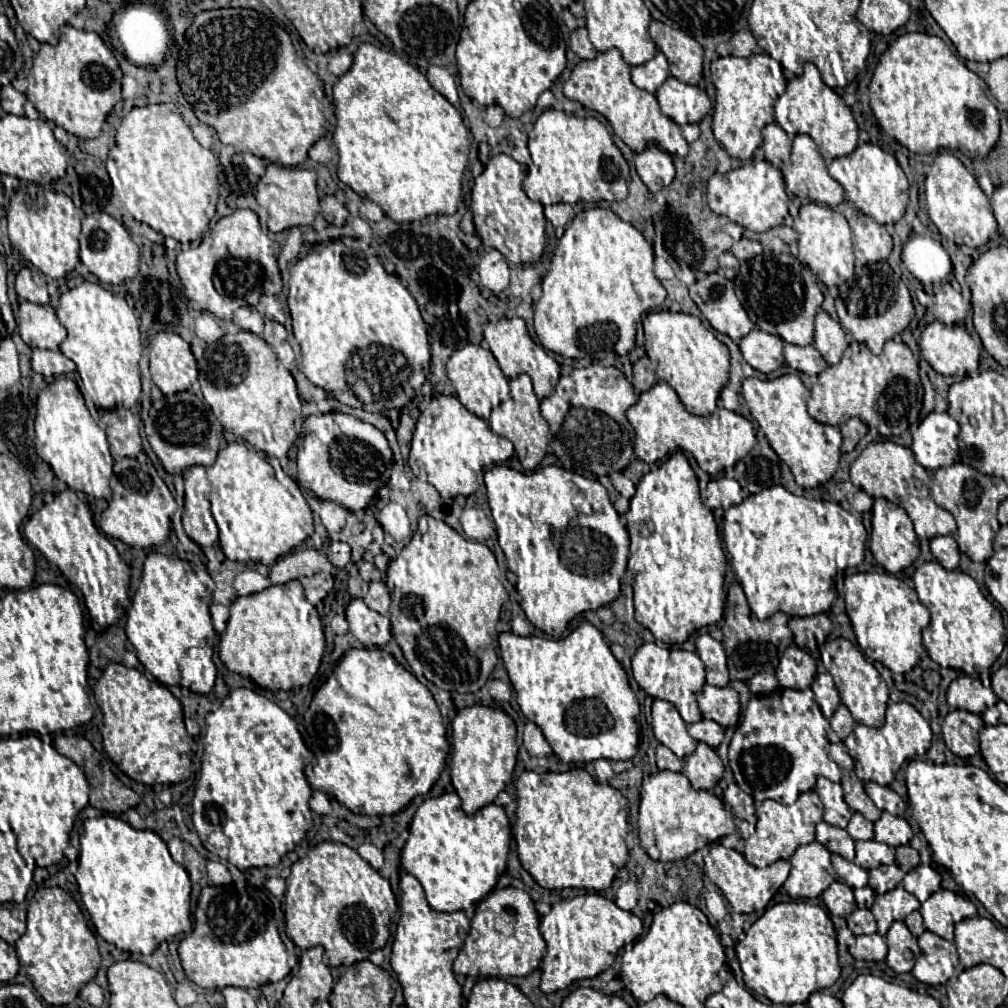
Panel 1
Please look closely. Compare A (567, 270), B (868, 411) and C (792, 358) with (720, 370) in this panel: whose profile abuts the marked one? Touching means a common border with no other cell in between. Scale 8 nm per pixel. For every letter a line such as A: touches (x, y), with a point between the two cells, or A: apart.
A: touches (651, 310)
B: apart
C: apart

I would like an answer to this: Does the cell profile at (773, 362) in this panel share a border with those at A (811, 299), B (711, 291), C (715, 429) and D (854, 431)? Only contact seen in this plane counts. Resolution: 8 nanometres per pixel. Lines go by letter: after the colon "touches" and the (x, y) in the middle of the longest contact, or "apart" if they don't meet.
A: touches (770, 333)
B: touches (745, 334)
C: apart
D: apart

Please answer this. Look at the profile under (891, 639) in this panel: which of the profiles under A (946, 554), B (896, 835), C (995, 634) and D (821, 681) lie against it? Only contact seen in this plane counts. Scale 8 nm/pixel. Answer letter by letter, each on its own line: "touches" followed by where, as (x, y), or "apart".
A: apart
B: apart
C: touches (927, 609)
D: apart

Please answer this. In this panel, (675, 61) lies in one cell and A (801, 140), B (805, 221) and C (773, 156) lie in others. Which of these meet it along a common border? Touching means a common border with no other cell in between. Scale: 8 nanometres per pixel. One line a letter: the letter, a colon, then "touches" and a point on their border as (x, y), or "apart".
A: apart
B: apart
C: apart

